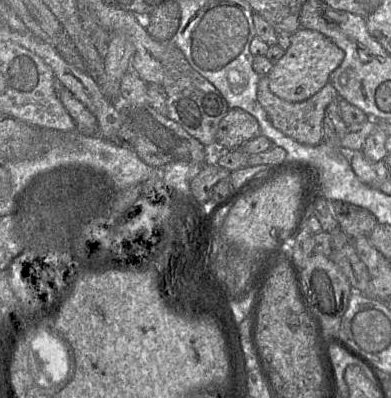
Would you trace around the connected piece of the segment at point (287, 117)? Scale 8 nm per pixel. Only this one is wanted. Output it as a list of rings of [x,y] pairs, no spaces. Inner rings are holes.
[[[261,76],[257,87],[257,99],[266,111],[272,125],[285,135],[306,145],[317,145],[323,140],[323,119],[326,107],[339,97],[337,90],[328,82],[307,100],[289,102],[274,95],[269,89],[267,76]]]

